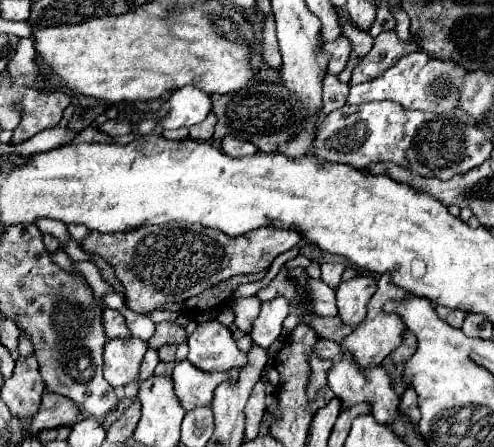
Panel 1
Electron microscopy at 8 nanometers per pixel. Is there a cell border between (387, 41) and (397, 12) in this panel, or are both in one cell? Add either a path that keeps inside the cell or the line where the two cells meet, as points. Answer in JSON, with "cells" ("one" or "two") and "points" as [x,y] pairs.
{"cells":"two","points":[[394,29],[394,32],[396,32],[398,38],[401,41],[404,41],[405,43],[411,41],[413,37]]}

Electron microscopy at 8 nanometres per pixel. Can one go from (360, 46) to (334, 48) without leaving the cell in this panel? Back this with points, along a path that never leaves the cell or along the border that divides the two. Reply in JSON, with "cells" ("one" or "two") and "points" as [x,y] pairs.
{"cells":"two","points":[[337,75],[344,71],[348,58],[351,56],[351,41],[344,35],[341,35]]}

